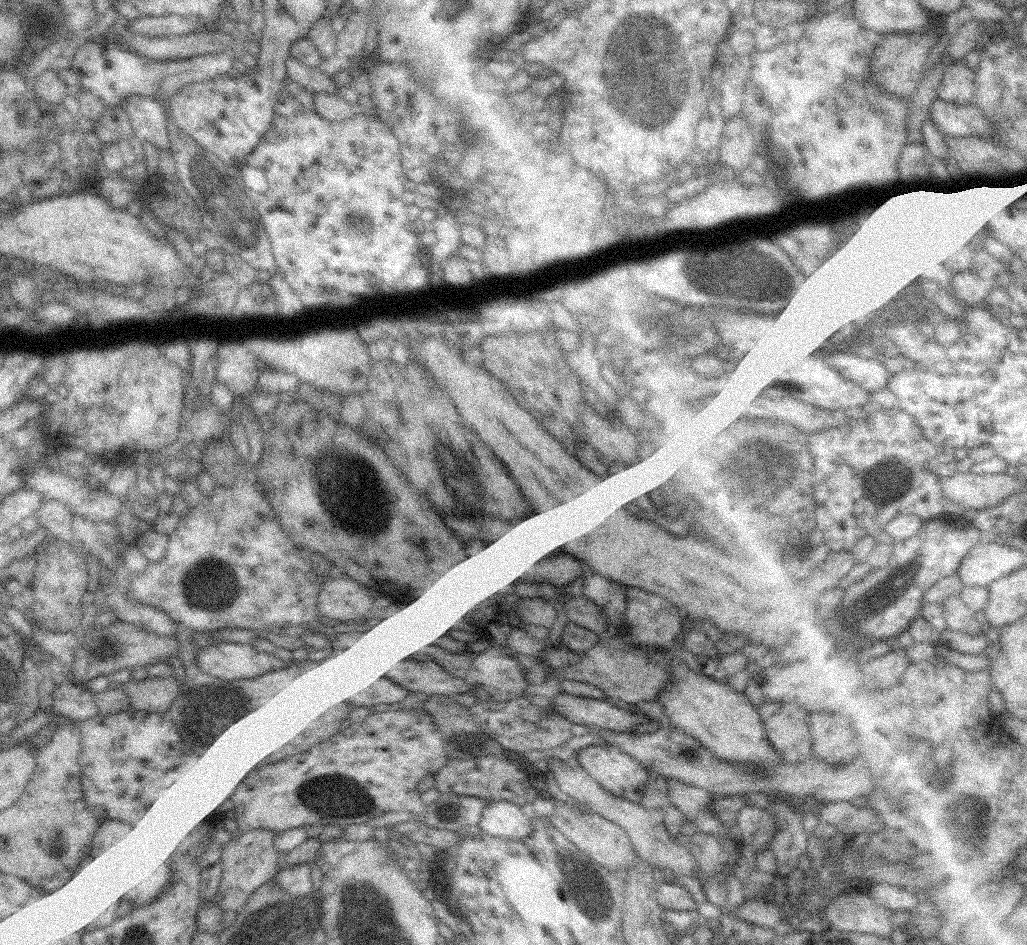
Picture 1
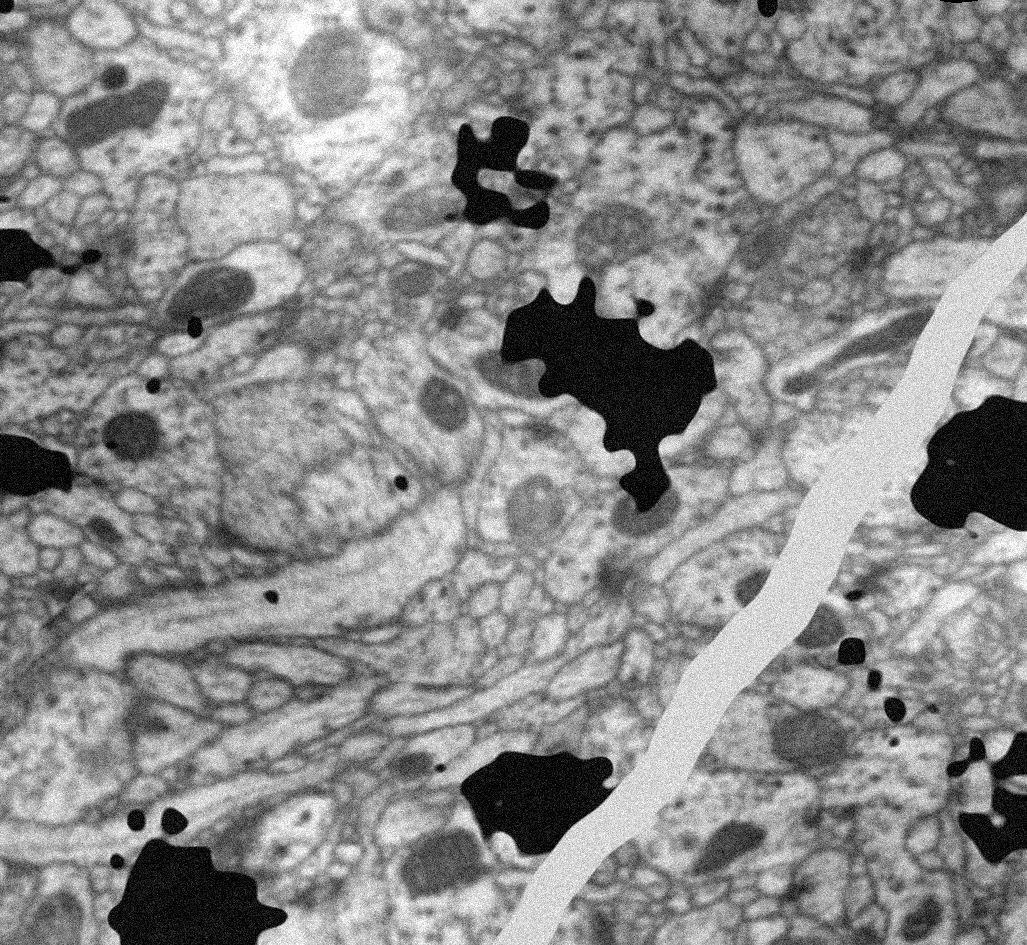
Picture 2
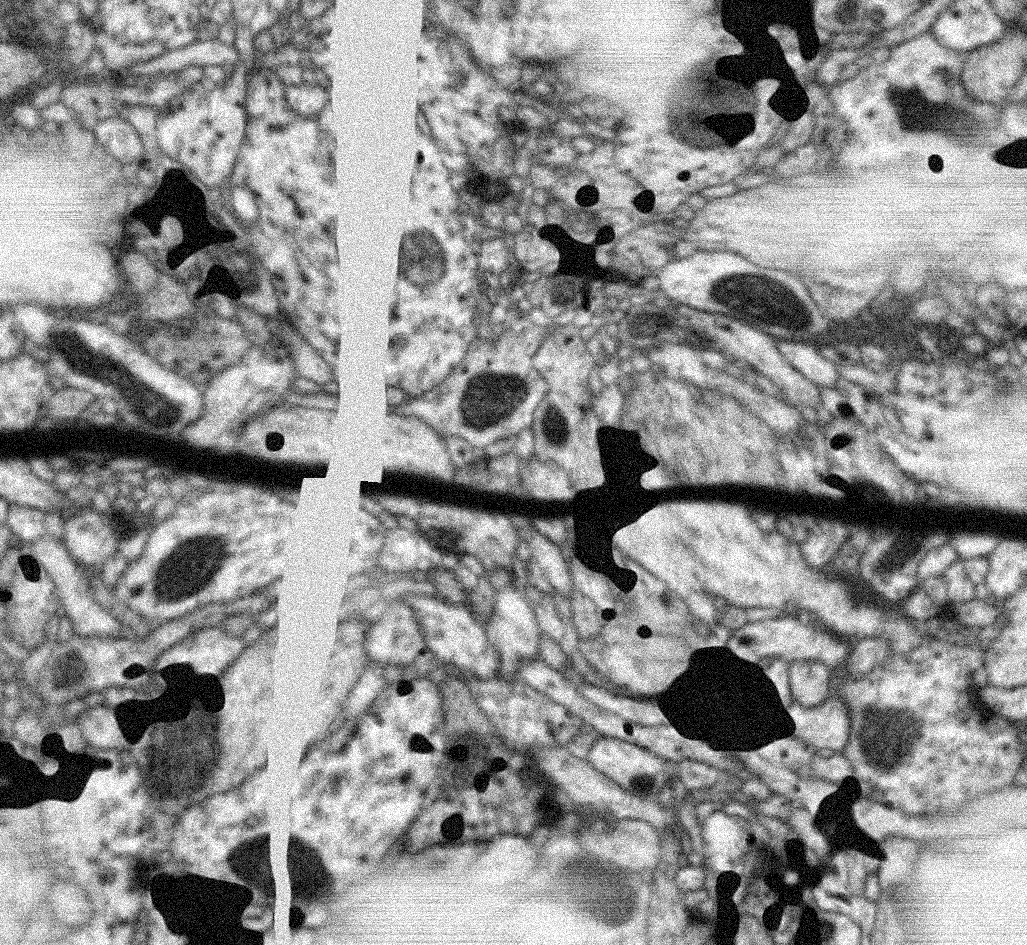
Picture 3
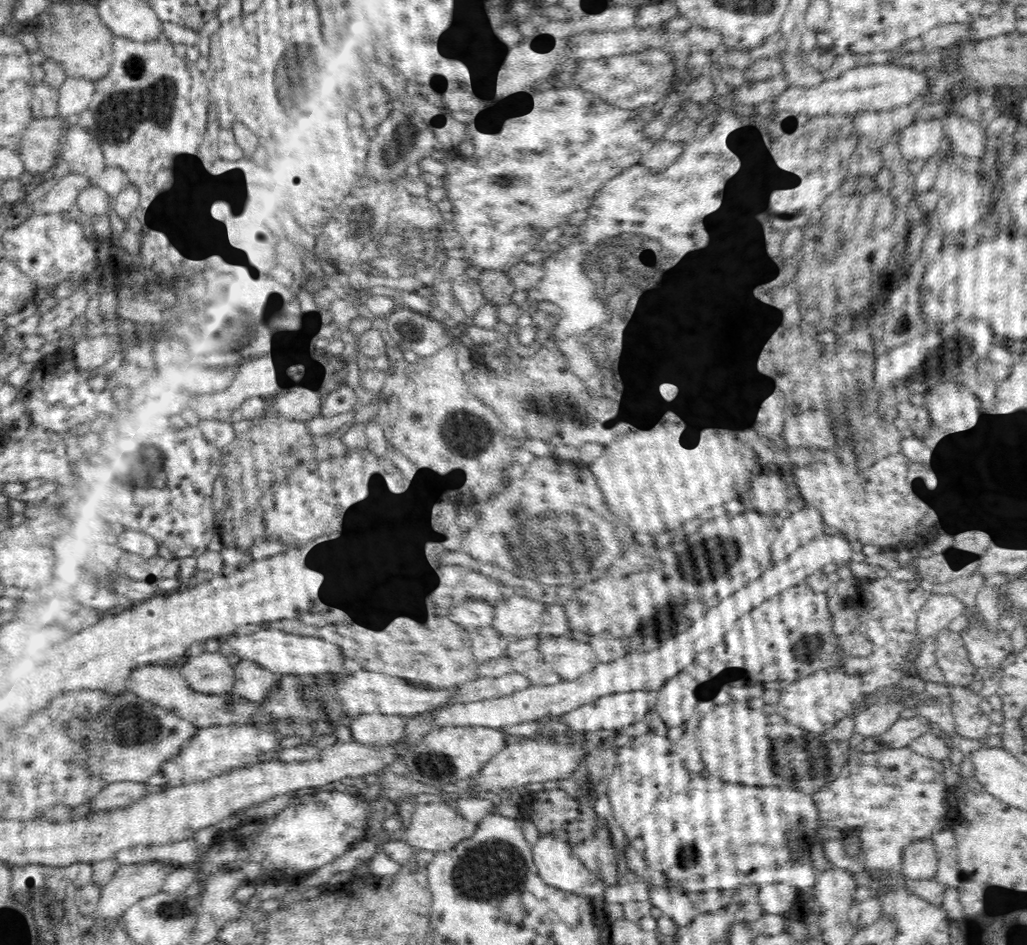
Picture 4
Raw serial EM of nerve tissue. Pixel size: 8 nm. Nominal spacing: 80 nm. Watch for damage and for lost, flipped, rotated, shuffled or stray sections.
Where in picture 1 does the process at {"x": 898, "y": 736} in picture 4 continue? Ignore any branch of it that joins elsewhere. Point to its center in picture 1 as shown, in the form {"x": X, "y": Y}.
{"x": 154, "y": 695}

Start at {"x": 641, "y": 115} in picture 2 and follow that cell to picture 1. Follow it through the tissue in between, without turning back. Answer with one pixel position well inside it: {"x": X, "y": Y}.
{"x": 330, "y": 106}

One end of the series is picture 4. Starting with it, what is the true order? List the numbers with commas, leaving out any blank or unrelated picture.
4, 2, 3, 1

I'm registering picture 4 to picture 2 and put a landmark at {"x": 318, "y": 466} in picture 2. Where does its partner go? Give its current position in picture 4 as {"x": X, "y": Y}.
{"x": 315, "y": 475}

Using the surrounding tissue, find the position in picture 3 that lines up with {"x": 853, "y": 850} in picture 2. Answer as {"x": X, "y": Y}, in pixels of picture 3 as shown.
{"x": 141, "y": 907}

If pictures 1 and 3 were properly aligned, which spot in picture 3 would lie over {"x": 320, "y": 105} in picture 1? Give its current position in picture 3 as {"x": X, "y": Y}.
{"x": 286, "y": 94}

